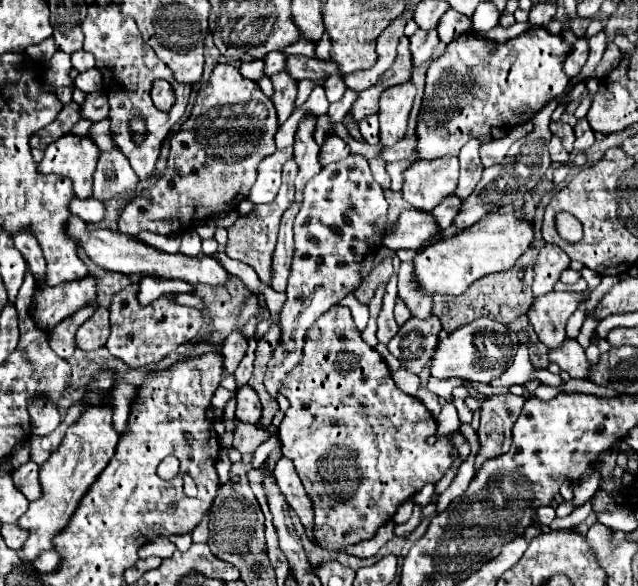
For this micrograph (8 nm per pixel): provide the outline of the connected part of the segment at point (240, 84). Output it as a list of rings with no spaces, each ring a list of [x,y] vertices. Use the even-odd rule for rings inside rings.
[[[219,63],[213,73],[209,83],[199,91],[199,95],[205,95],[211,99],[209,107],[217,107],[217,105],[233,105],[233,103],[241,103],[241,101],[261,101],[265,105],[265,109],[275,109],[271,99],[263,95],[263,91],[257,87],[255,81],[245,79],[237,67],[229,65],[229,63]]]

